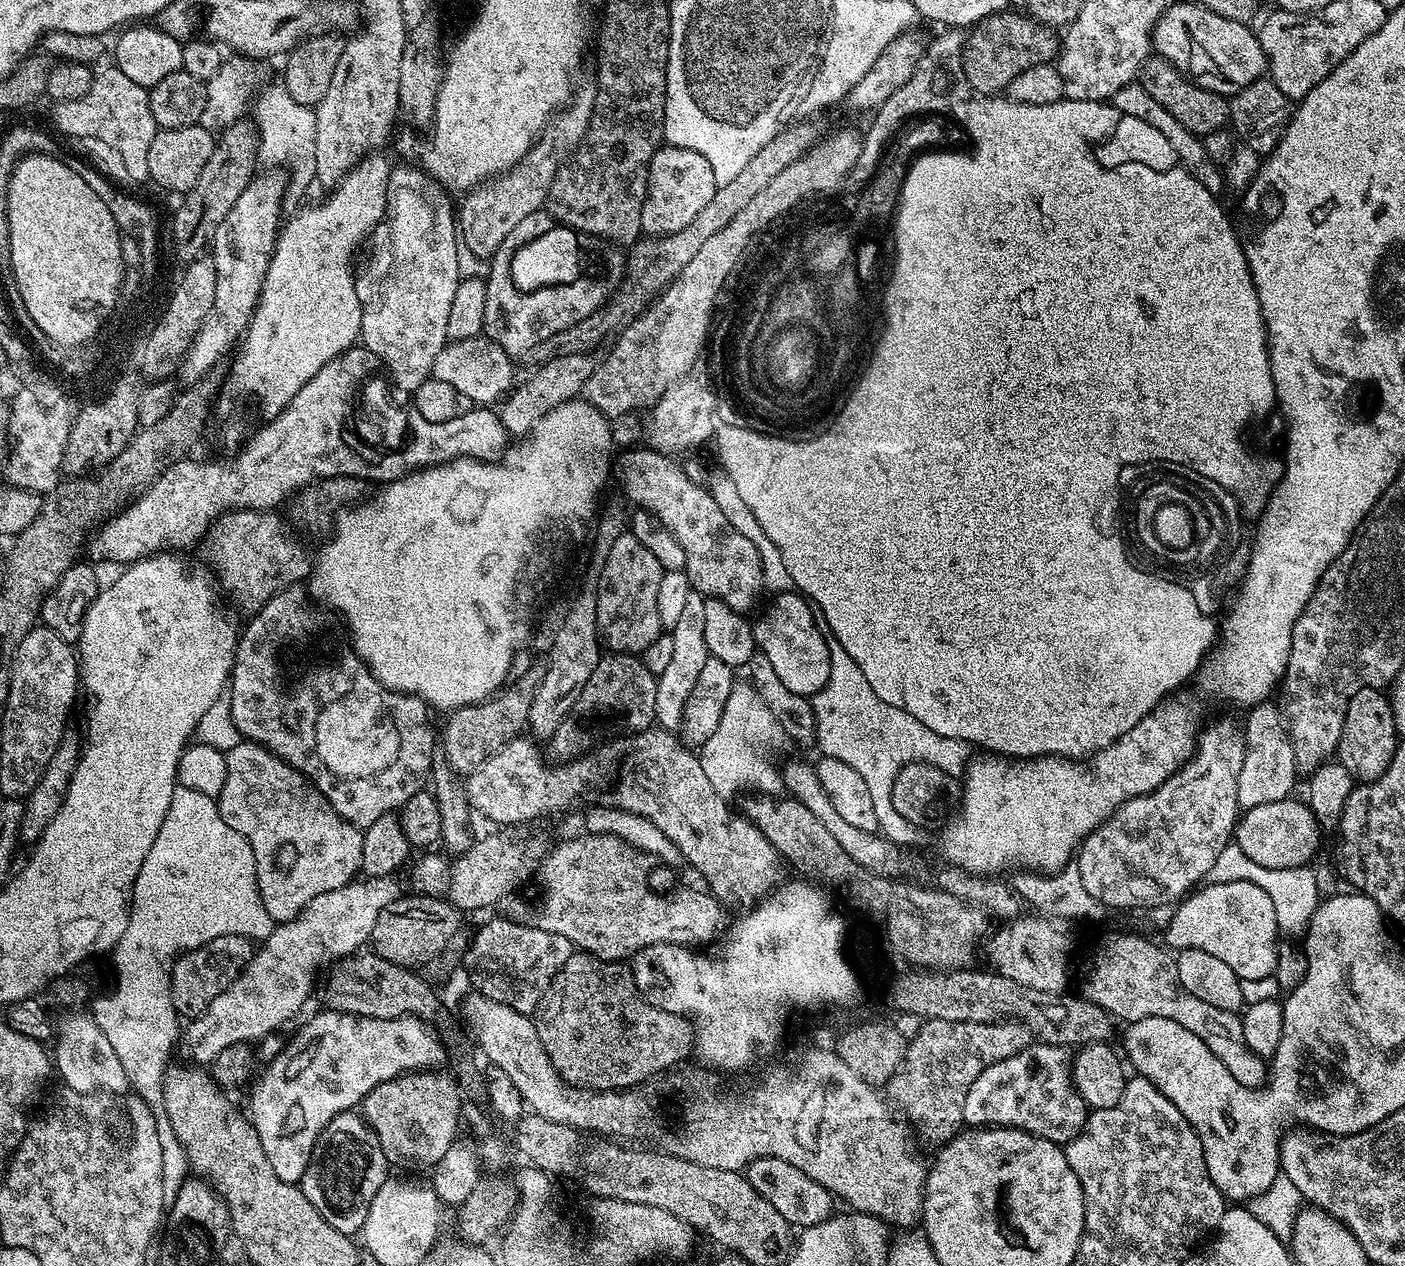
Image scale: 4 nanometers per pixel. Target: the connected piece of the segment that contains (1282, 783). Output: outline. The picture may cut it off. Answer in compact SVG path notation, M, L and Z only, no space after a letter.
M1272 702L1255 705L1247 713L1248 721L1242 727L1244 737L1244 757L1242 774L1238 774L1238 805L1241 809L1260 807L1285 800L1293 795L1298 773L1293 761L1292 743L1282 727L1278 708Z

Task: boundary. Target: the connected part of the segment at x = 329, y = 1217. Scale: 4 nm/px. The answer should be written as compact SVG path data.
M341 1114L328 1123L320 1141L314 1146L312 1161L299 1183L299 1188L317 1208L318 1214L331 1226L347 1234L359 1233L363 1229L371 1208L368 1192L372 1192L372 1184L376 1184L376 1180L372 1180L372 1172L367 1172L360 1160L366 1147L362 1141L352 1137L362 1125L361 1117L352 1115L356 1114Z

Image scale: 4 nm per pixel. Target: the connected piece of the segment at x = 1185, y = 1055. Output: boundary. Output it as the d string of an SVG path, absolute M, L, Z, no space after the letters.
M1147 1016L1131 1021L1125 1028L1128 1028L1124 1032L1127 1063L1132 1063L1139 1075L1149 1080L1166 1098L1173 1100L1178 1110L1182 1110L1186 1122L1190 1122L1202 1142L1214 1186L1218 1186L1223 1196L1232 1202L1246 1202L1266 1191L1282 1172L1281 1129L1274 1127L1273 1120L1244 1116L1244 1120L1248 1120L1264 1140L1256 1140L1256 1144L1228 1144L1228 1140L1220 1140L1220 1136L1216 1136L1216 1108L1220 1108L1220 1096L1224 1096L1224 1092L1228 1092L1228 1096L1240 1096L1240 1092L1232 1092L1237 1084L1228 1084L1230 1070L1224 1072L1226 1066L1207 1048L1206 1042L1170 1018Z

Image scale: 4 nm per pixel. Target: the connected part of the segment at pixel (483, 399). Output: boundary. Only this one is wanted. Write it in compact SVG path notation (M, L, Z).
M479 334L465 340L446 343L433 360L430 376L433 380L450 382L450 386L458 386L458 390L462 390L462 394L466 394L466 398L470 398L473 405L491 406L490 404L495 405L501 397L512 390L512 364L513 357L502 351L491 338Z

